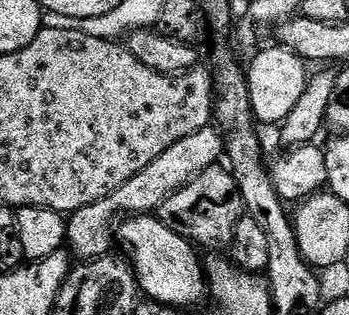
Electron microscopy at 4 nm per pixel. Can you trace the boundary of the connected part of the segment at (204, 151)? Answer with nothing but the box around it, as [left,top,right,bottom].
[66,125,223,263]

